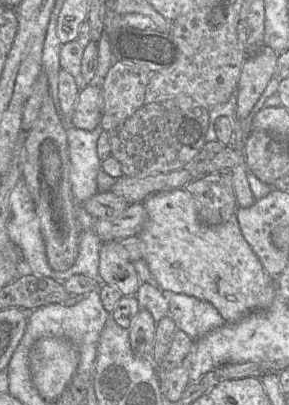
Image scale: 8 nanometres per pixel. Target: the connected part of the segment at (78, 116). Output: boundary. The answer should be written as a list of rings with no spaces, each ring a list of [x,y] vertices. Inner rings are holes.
[[[89,84],[79,90],[72,116],[71,125],[75,128],[91,131],[100,125],[103,109],[101,87]]]

